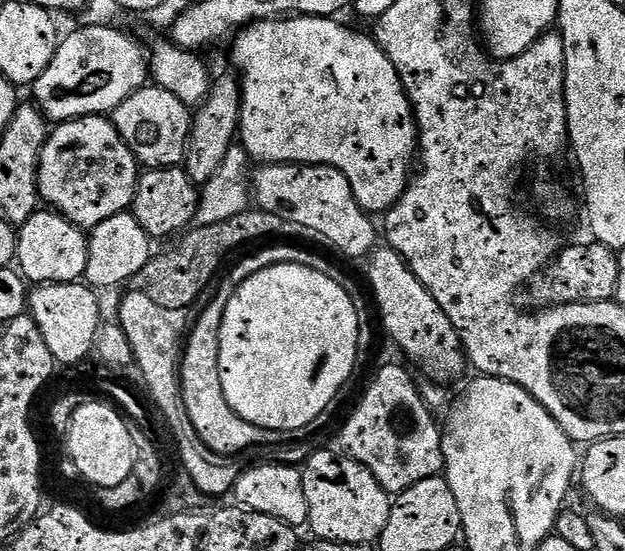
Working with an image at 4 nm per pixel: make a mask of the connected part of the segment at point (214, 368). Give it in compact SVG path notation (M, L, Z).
M294 242L275 244L278 244L275 248L262 248L259 252L244 257L226 277L223 275L217 281L219 284L218 289L216 289L217 284L213 289L214 297L203 306L202 313L196 316L182 349L182 359L178 366L178 385L182 387L184 410L192 422L200 442L204 442L204 446L208 446L208 450L221 456L237 457L238 452L246 452L249 448L278 448L281 444L291 444L294 448L300 447L301 444L318 446L321 445L318 443L334 427L335 431L340 424L337 407L331 406L320 410L320 414L316 414L316 418L312 418L312 422L308 422L308 426L303 428L297 428L291 432L268 430L240 418L240 414L236 414L236 410L232 410L232 406L228 406L228 398L224 398L224 386L220 382L220 326L224 322L224 310L234 296L234 291L248 278L252 278L252 274L260 274L260 270L270 268L274 264L299 264L322 272L333 280L341 281L343 279L341 266L333 264L328 257L321 256L318 252L309 252L306 248L297 248L294 245L297 243Z

